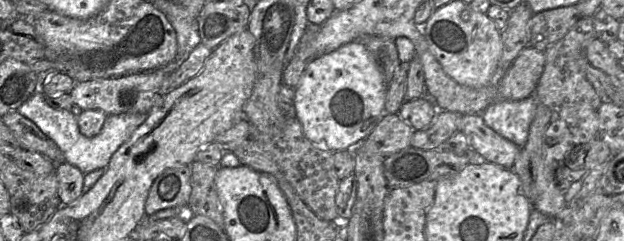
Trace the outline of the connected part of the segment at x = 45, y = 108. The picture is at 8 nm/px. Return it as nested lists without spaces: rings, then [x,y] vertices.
[[[41,90],[36,91],[16,111],[30,119],[45,135],[52,139],[62,151],[65,161],[76,166],[83,174],[107,167],[113,154],[131,138],[134,131],[147,117],[147,114],[140,113],[107,115],[100,133],[88,138],[79,131],[77,116],[68,110],[54,109],[49,106]]]

